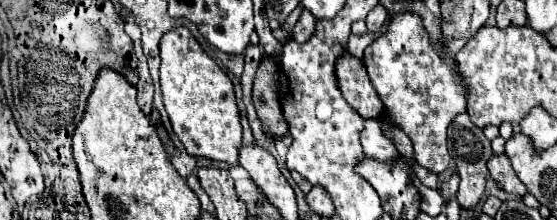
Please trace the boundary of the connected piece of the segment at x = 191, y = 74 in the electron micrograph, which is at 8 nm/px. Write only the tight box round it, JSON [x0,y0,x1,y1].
[160,27,242,165]

